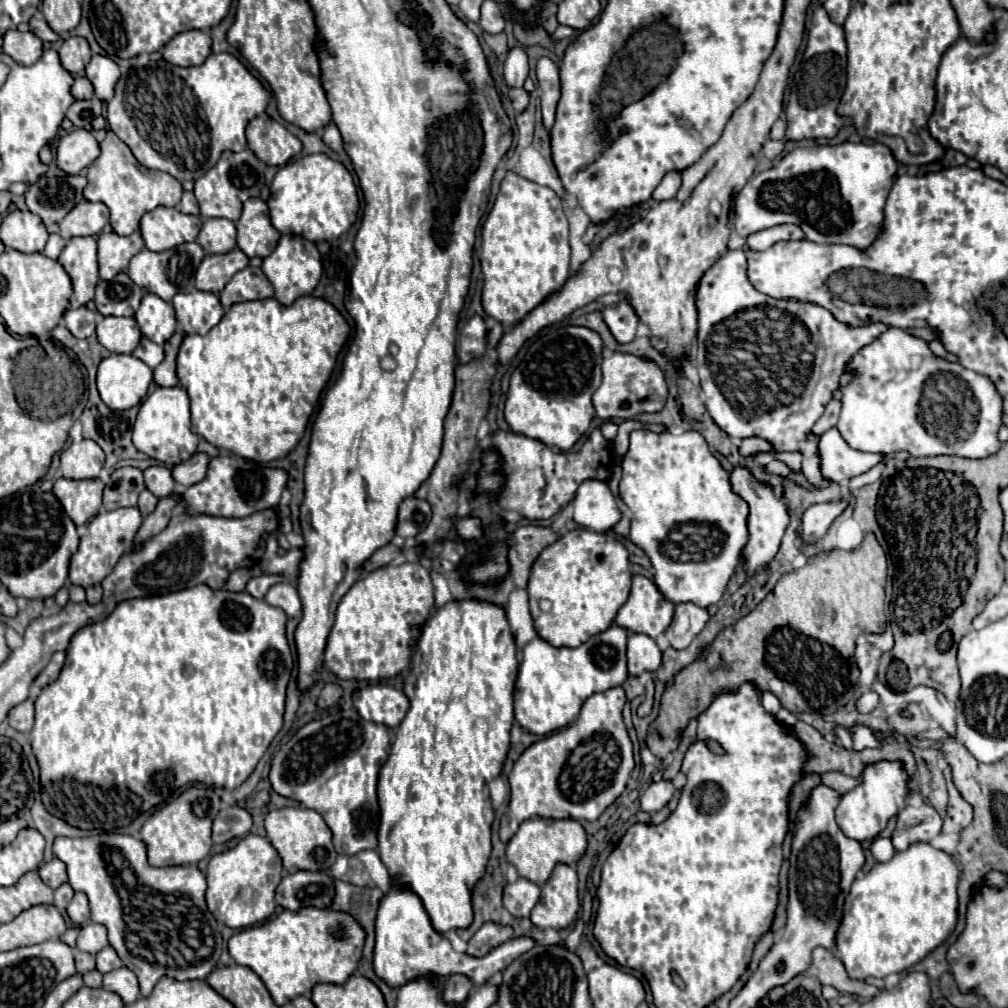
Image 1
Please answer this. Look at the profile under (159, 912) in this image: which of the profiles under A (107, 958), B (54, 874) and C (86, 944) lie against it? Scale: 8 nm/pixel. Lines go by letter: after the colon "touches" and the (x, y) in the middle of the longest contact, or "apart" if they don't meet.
A: touches (117, 954)
B: touches (65, 866)
C: touches (105, 927)

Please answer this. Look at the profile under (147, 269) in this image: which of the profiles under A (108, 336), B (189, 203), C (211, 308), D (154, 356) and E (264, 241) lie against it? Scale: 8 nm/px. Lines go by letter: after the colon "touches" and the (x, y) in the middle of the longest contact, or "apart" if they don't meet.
A: apart
B: apart
C: touches (181, 292)
D: apart
E: apart

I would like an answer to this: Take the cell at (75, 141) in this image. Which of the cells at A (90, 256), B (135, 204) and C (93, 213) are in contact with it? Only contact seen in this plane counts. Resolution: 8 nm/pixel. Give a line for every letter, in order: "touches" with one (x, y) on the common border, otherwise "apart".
A: apart
B: touches (94, 159)
C: apart

